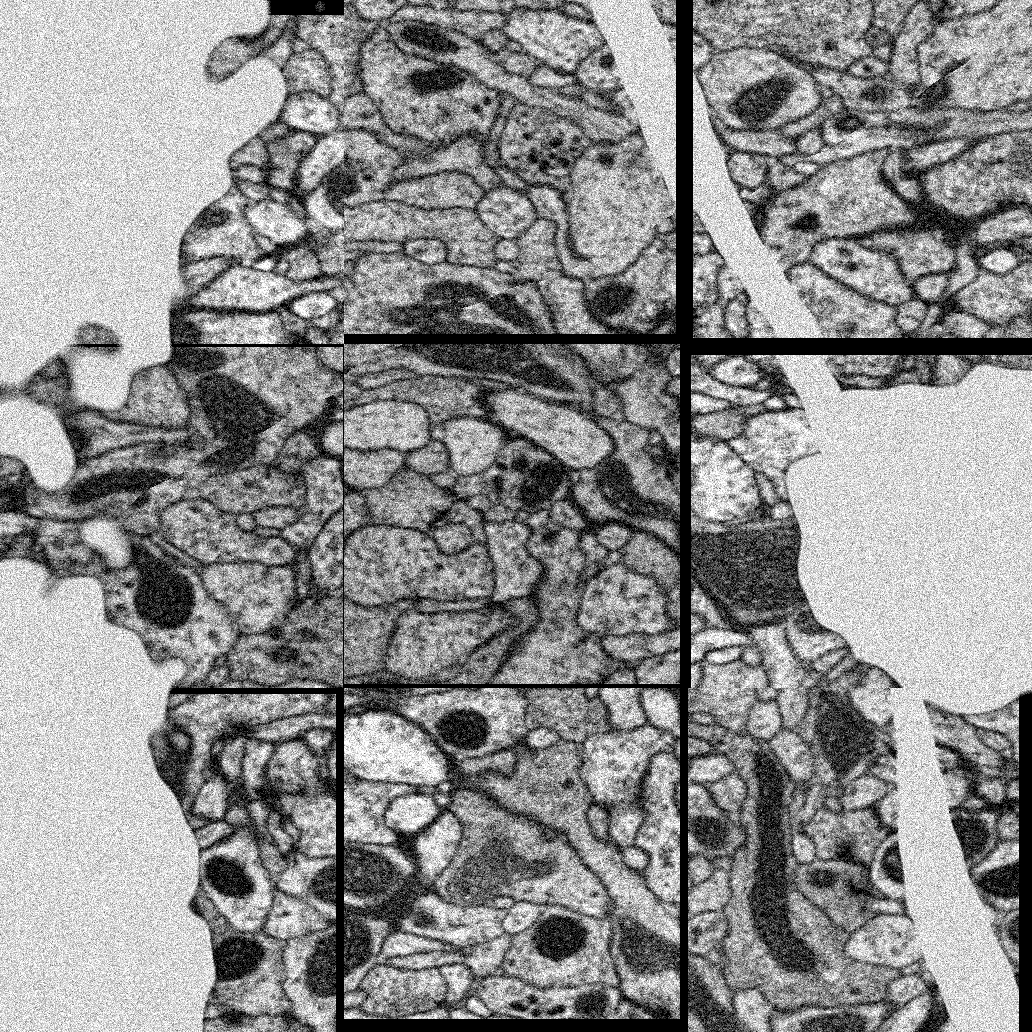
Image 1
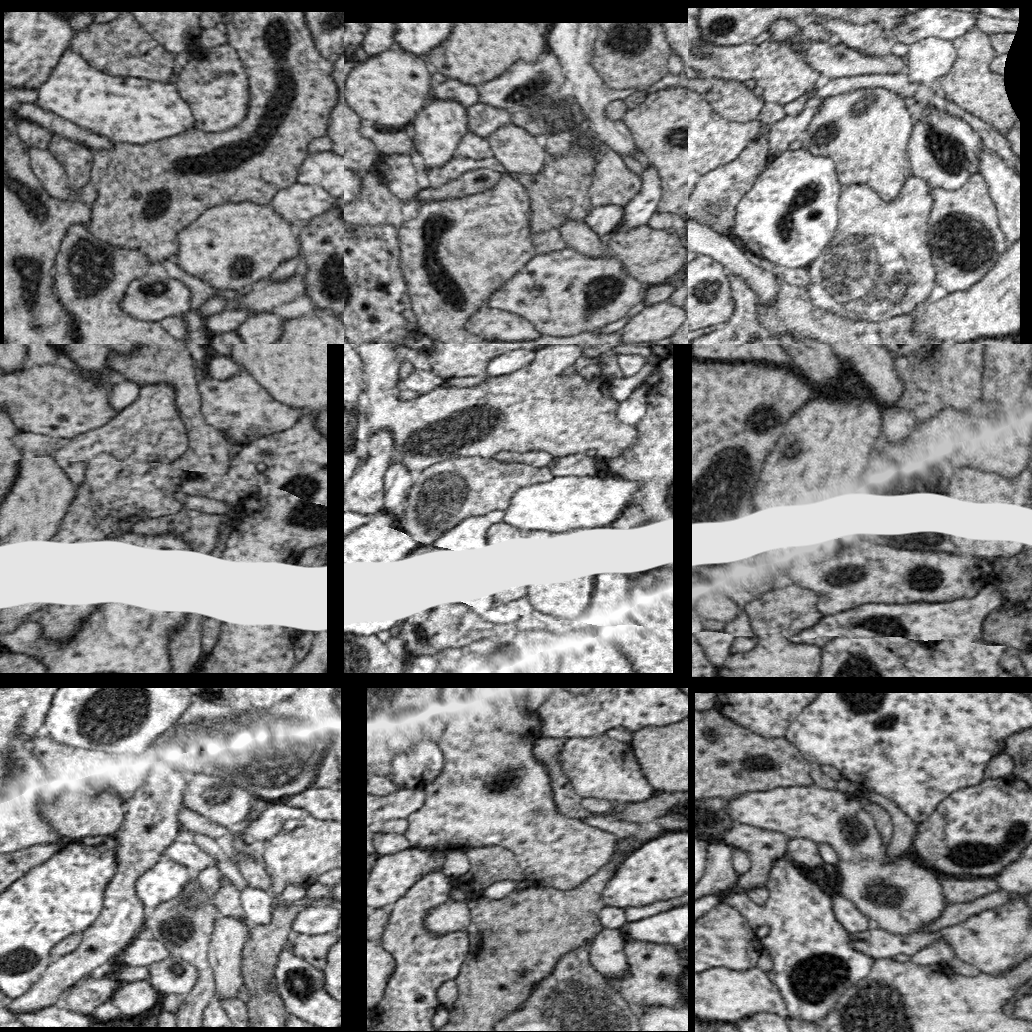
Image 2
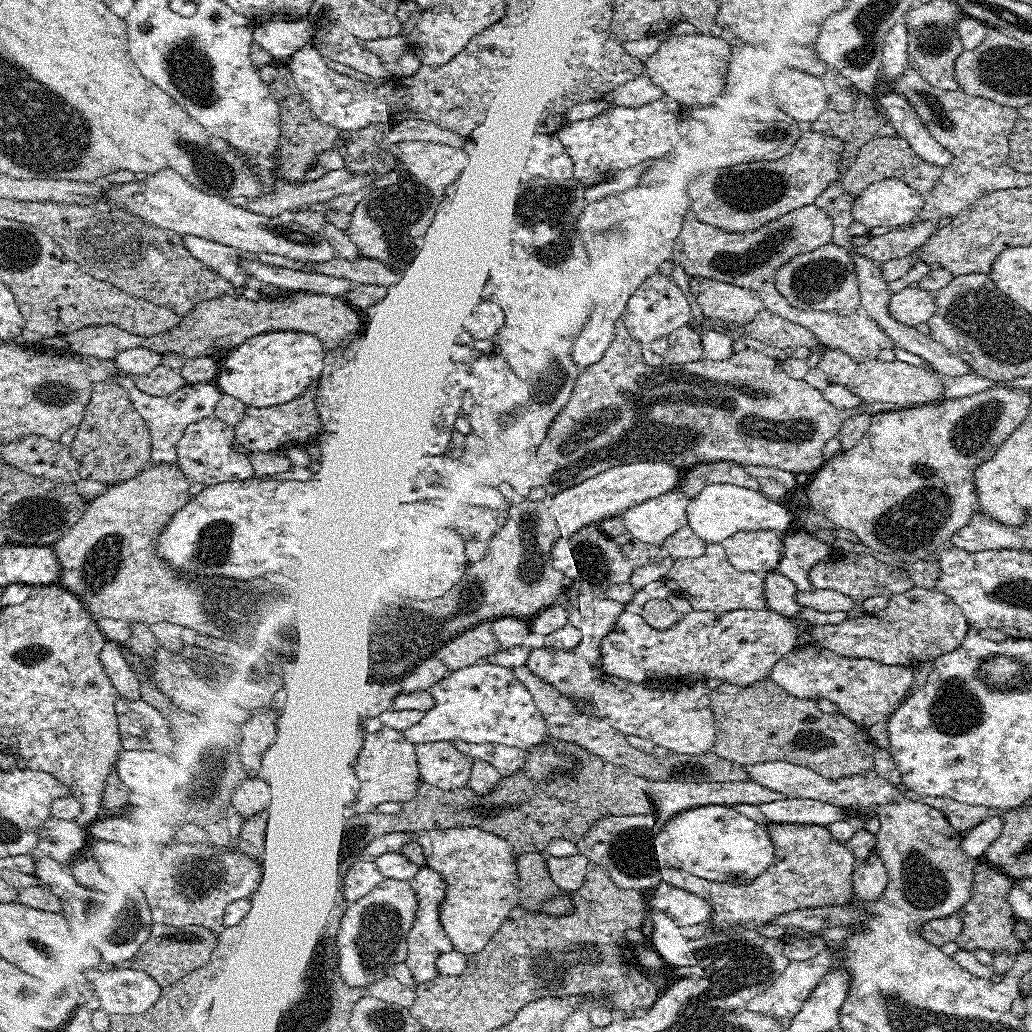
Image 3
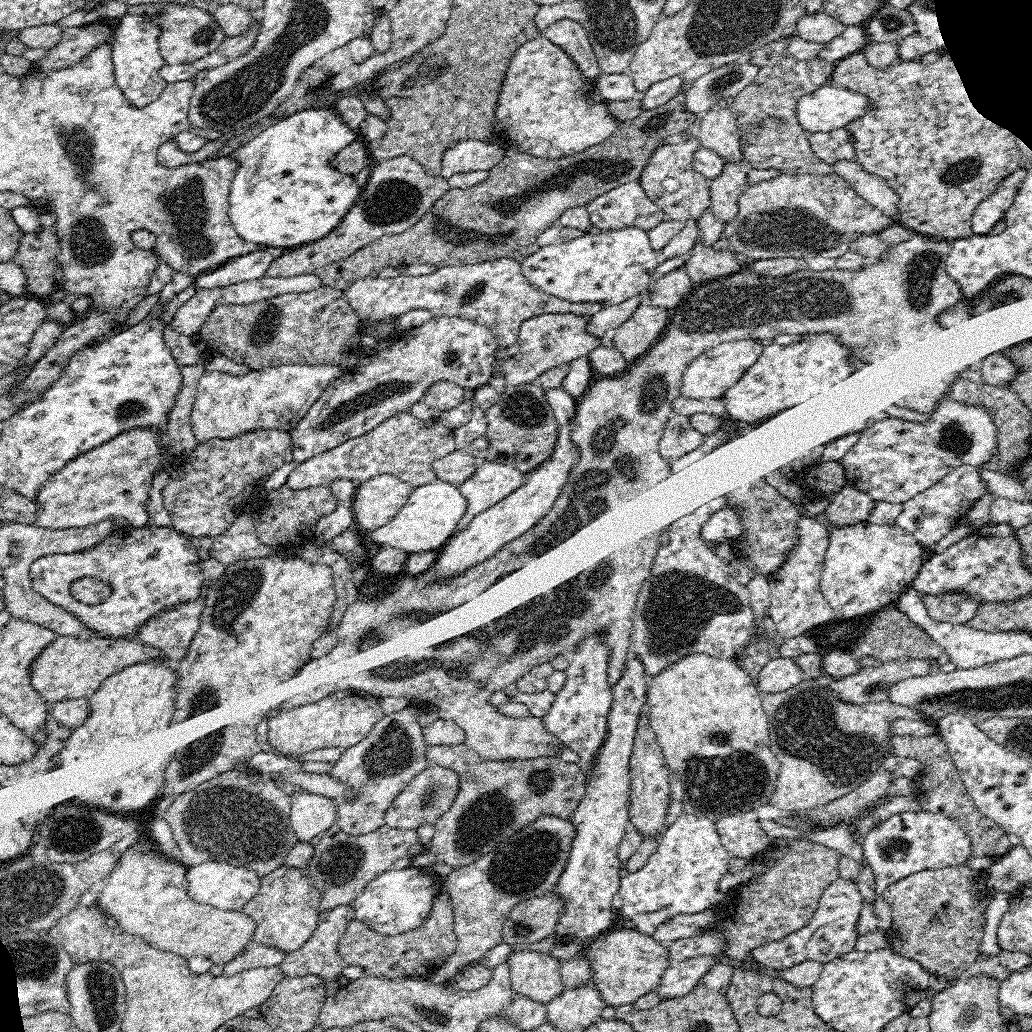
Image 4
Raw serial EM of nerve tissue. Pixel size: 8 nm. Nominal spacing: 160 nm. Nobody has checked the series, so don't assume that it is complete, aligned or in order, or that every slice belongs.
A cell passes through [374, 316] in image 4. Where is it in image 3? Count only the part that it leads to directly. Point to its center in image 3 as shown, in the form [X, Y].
[680, 719]

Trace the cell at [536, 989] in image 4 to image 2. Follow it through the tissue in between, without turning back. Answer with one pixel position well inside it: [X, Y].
[519, 152]

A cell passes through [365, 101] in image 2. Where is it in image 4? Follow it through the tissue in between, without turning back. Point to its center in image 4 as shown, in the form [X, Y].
[625, 963]

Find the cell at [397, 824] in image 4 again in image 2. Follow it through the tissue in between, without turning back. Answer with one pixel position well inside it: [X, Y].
[567, 295]

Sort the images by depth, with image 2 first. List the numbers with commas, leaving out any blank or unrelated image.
2, 1, 3, 4

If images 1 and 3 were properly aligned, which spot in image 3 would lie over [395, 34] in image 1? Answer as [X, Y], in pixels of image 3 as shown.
[782, 143]

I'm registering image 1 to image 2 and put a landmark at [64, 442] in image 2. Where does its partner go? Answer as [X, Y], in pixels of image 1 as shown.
[887, 300]

